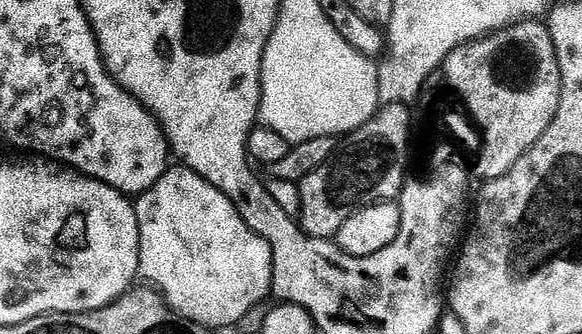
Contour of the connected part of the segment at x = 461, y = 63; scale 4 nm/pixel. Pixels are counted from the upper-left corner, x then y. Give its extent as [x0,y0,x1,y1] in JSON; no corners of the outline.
[441,20,561,182]

